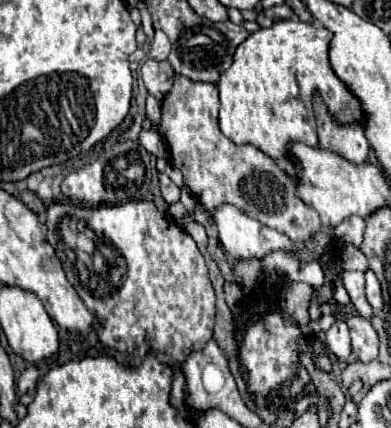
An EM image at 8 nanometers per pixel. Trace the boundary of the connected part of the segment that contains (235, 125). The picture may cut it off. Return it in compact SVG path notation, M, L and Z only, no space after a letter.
M300 19L276 21L270 29L260 29L252 33L234 53L234 63L228 71L220 75L218 91L220 91L220 129L232 139L236 145L254 145L262 153L272 159L288 159L286 143L306 143L310 147L318 147L316 137L316 119L312 109L312 95L322 93L326 97L334 95L334 119L338 123L364 127L364 111L360 99L336 77L328 61L328 43L332 33L316 23L302 23Z

